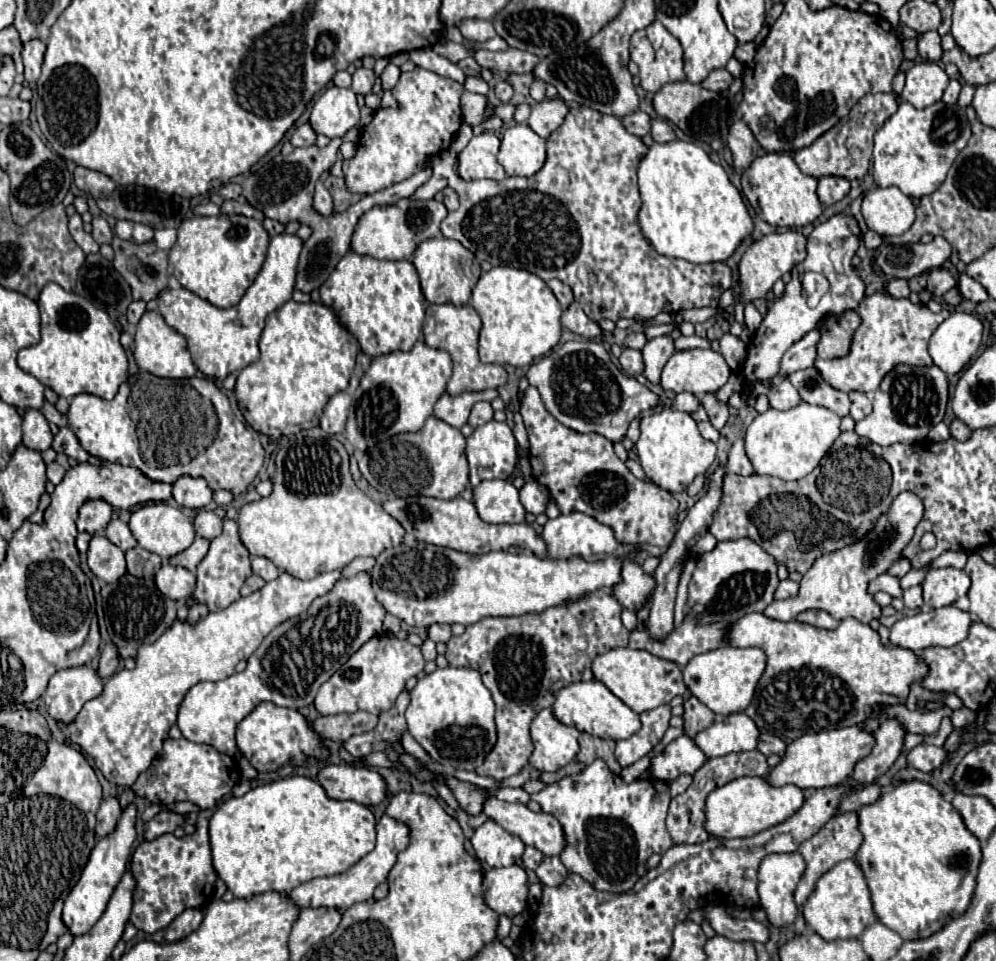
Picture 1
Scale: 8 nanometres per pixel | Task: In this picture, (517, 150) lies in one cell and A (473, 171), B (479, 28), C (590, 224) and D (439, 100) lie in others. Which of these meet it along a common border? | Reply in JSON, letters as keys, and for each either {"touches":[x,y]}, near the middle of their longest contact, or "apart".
{"A":{"touches":[498,160]},"B":"apart","C":{"touches":[538,170]},"D":"apart"}

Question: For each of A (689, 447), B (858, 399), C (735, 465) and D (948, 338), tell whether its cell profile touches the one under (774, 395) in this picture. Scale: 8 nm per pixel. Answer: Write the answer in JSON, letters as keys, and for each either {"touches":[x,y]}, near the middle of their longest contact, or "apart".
{"A":"apart","B":"apart","C":"apart","D":"apart"}

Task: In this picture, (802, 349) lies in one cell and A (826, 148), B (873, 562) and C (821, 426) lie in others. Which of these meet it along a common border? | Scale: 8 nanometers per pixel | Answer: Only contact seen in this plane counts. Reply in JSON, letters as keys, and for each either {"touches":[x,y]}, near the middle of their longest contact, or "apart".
{"A":"apart","B":"apart","C":"apart"}

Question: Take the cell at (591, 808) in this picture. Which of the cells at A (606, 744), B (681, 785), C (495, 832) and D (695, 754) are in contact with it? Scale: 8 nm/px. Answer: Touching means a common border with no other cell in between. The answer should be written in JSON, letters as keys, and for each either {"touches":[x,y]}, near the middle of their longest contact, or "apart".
{"A":{"touches":[606,765]},"B":{"touches":[669,791]},"C":"apart","D":{"touches":[660,779]}}

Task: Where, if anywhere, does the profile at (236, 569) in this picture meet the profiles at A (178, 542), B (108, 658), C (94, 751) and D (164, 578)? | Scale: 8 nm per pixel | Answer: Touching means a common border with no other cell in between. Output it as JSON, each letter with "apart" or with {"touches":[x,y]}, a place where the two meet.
{"A":"apart","B":"apart","C":{"touches":[228,606]},"D":{"touches":[195,584]}}

